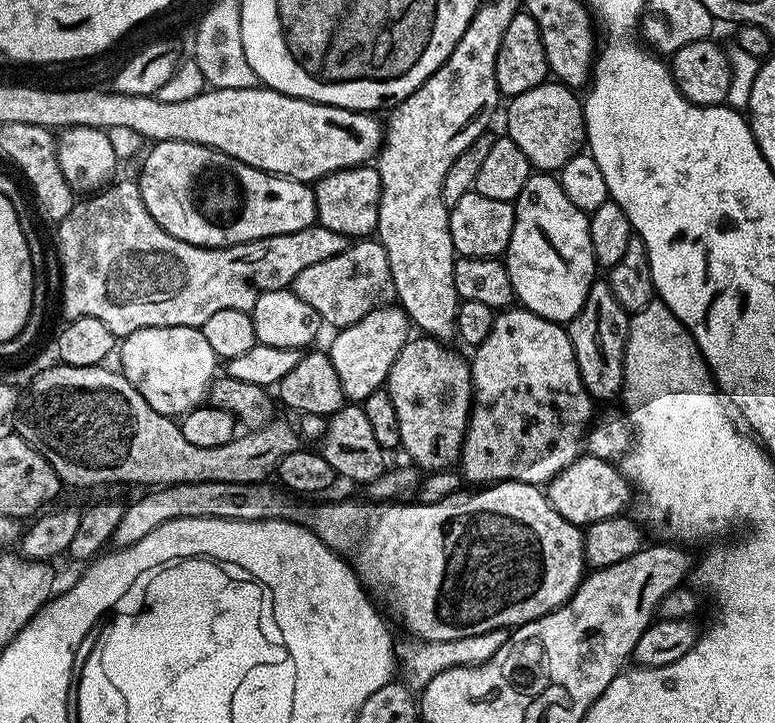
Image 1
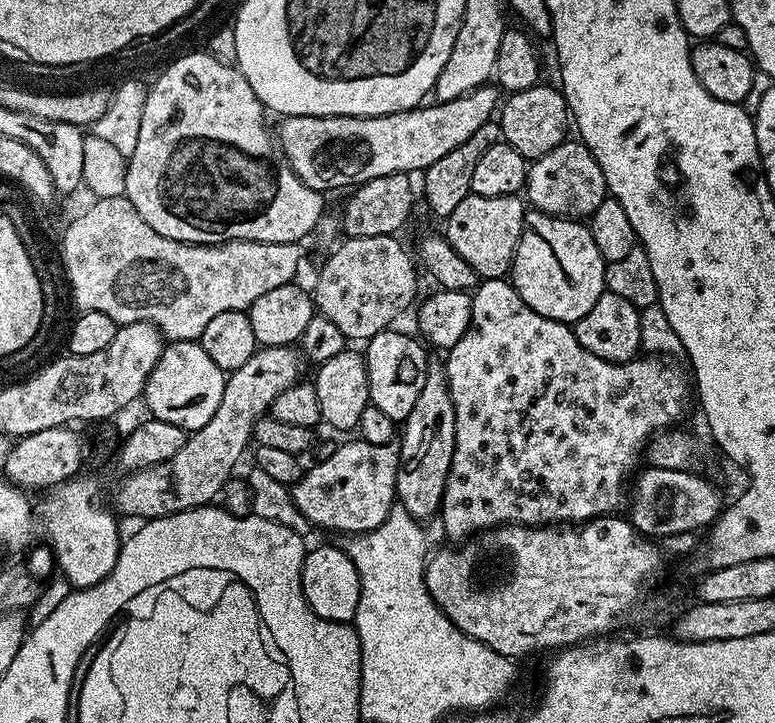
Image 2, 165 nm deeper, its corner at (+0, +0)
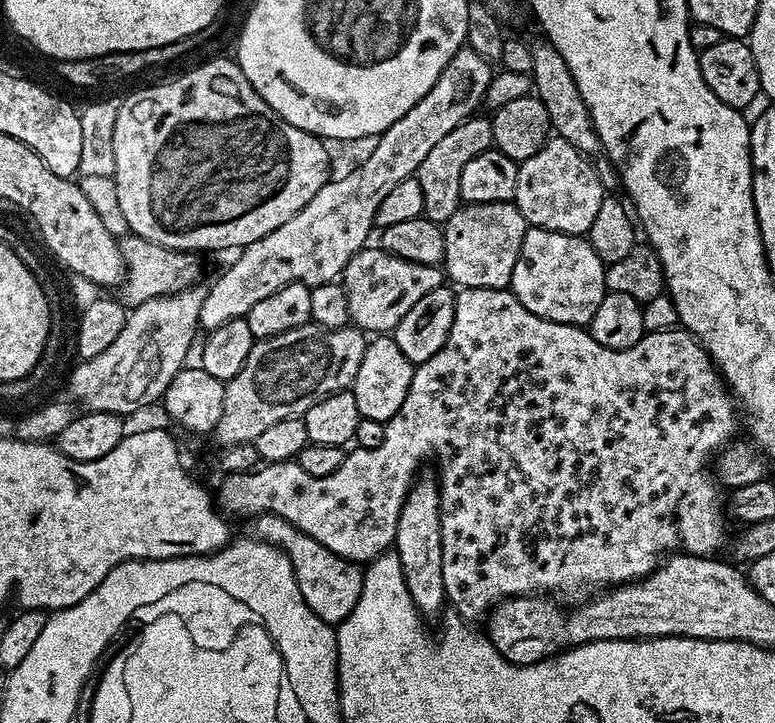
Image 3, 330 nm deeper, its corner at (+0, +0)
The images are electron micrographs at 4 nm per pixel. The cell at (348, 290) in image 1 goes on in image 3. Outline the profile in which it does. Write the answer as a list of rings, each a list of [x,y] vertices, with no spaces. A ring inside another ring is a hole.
[[[379,246],[360,248],[350,262],[346,262],[342,273],[346,302],[350,306],[350,321],[365,334],[391,333],[398,322],[406,318],[414,302],[422,298],[422,294],[430,294],[430,290],[441,287],[445,280],[445,273],[439,267],[406,262]]]

